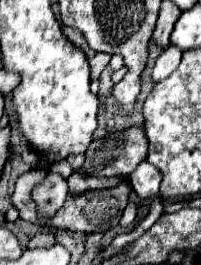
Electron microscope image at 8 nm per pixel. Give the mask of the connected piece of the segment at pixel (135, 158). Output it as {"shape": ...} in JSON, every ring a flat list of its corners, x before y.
{"shape":[[132,126,122,132,110,132,96,138,86,150,86,162,80,170,94,176,128,176,148,154,144,126]]}

